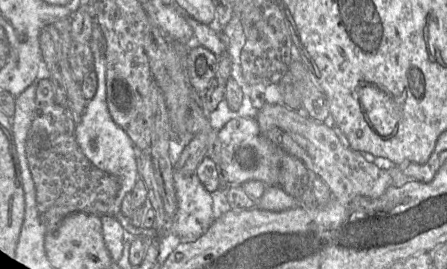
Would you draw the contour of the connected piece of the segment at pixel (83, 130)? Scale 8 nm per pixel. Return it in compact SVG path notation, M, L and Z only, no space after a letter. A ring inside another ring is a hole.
M97 23L93 28L90 46L94 55L94 71L98 77L98 86L95 96L86 105L81 122L76 125L75 137L81 151L93 165L118 178L120 189L116 198L124 198L127 193L132 191L140 177L137 169L137 150L128 134L113 121L108 110L105 44L102 31Z

